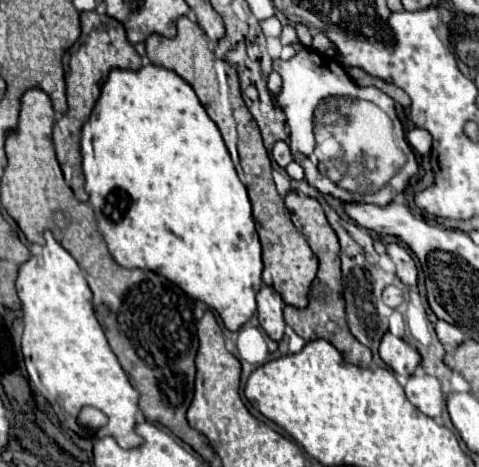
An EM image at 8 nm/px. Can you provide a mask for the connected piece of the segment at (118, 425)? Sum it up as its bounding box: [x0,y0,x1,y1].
[17,232,143,448]

